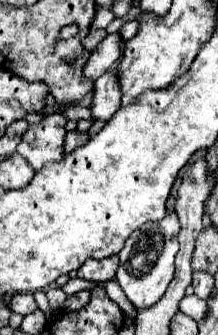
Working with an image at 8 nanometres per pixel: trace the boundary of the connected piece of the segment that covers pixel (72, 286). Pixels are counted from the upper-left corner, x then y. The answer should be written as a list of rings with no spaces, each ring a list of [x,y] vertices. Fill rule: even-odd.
[[[73,278],[73,280],[69,280],[65,286],[63,286],[63,292],[67,294],[67,296],[73,296],[73,294],[77,294],[77,292],[81,292],[81,290],[91,290],[95,284],[93,282],[87,282],[87,280],[83,280],[83,278]]]

